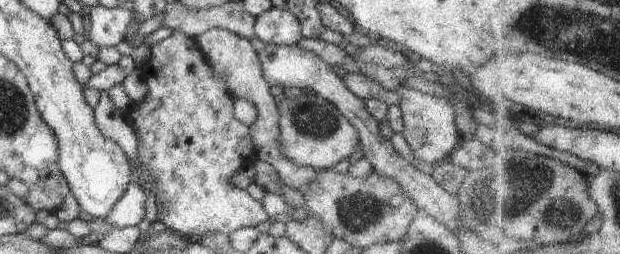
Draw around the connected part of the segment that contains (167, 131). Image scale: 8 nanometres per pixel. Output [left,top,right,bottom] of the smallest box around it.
[127,31,269,238]

